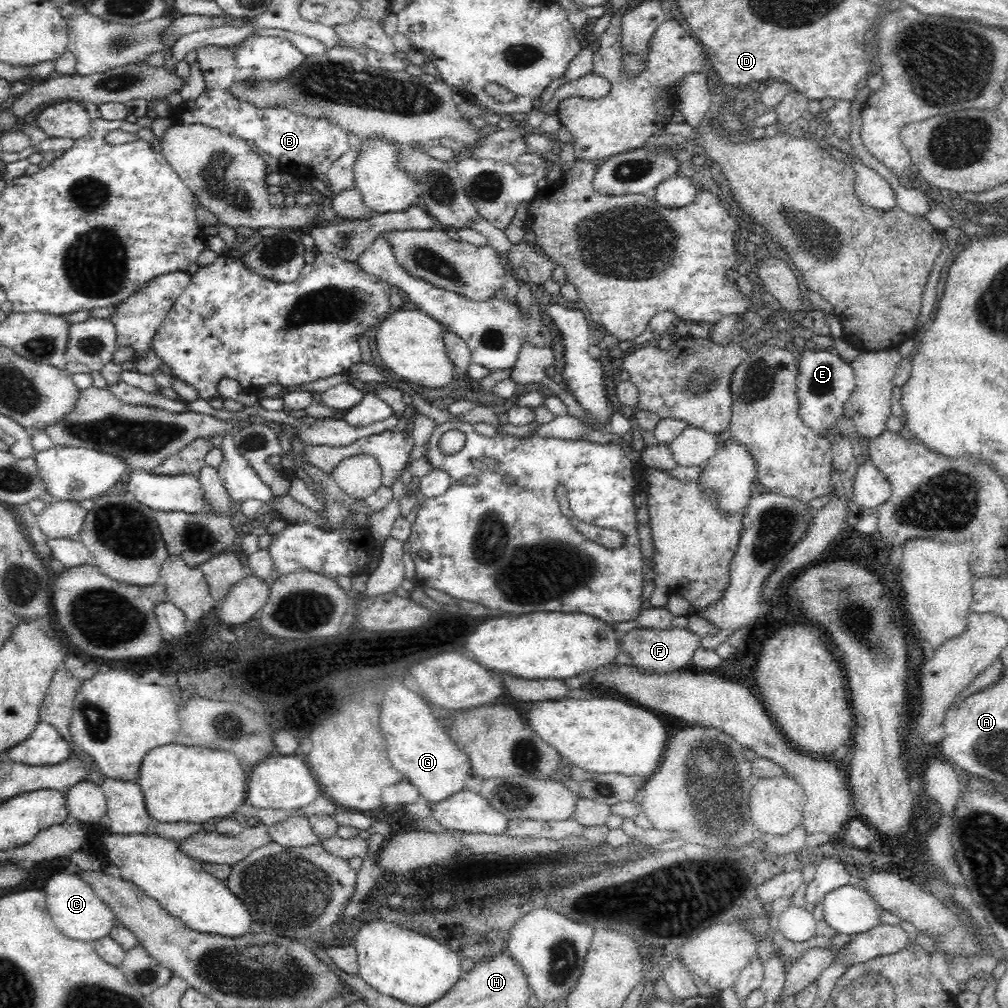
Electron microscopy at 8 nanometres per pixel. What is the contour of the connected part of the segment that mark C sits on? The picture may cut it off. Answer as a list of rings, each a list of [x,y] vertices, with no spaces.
[[[52,870],[44,884],[45,901],[47,910],[56,928],[69,939],[95,941],[109,936],[110,929],[114,926],[115,914],[98,894],[78,874],[68,874],[66,870]]]

